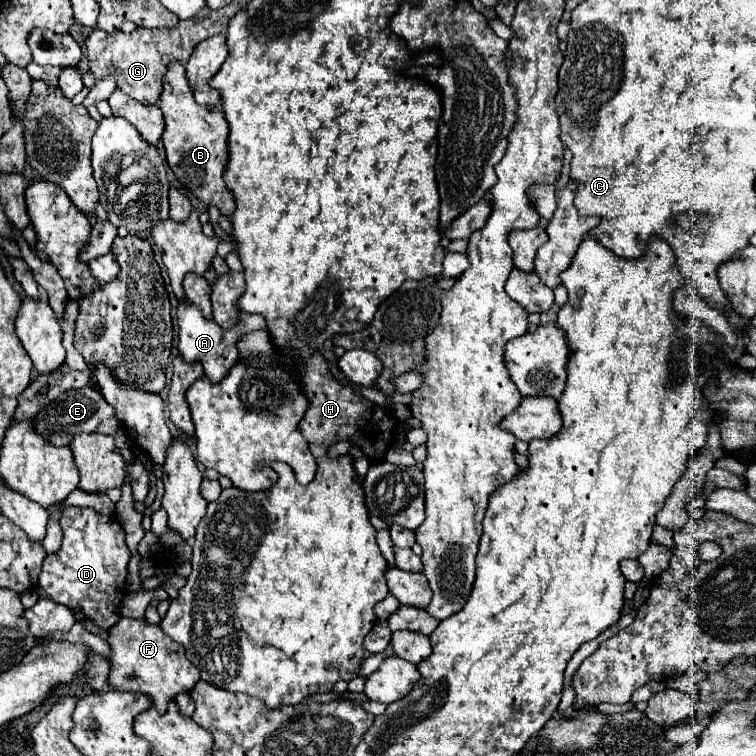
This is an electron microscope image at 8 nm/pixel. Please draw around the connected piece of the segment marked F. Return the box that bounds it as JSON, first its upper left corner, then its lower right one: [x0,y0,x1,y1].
[108,618,200,714]

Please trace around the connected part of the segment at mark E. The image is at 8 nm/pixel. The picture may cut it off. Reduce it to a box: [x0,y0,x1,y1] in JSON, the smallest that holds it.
[32,386,126,446]

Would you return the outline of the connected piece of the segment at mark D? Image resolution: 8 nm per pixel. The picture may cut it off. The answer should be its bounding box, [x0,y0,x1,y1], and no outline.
[38,506,130,628]

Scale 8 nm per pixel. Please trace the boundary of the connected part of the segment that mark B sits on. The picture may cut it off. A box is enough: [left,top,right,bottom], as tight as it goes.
[160,62,234,220]

